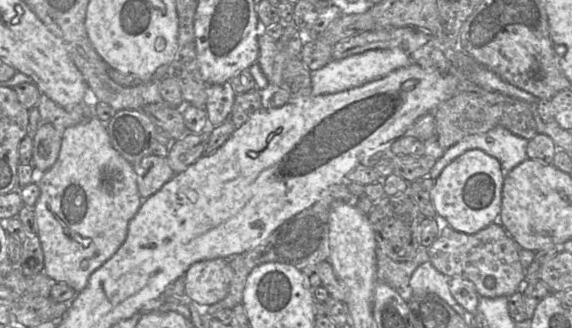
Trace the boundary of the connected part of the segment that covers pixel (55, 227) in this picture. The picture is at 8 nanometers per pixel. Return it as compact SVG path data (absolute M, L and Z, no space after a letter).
M95 117L64 131L58 159L43 174L33 168L33 182L40 188L33 211L44 254L44 272L56 282L67 283L78 293L87 286L91 274L109 260L126 240L129 222L143 201L134 167L113 148L105 123Z

